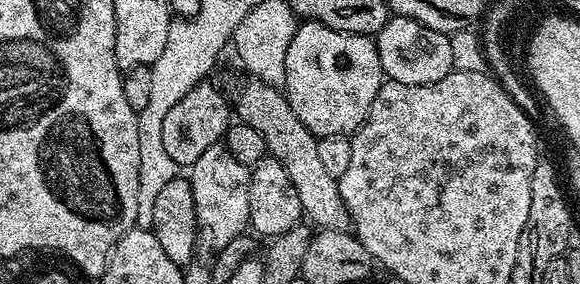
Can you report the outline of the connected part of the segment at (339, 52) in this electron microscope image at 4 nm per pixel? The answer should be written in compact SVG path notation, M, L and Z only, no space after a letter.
M305 20L297 24L294 39L290 39L290 47L286 47L286 79L282 89L294 115L298 115L302 123L306 123L306 127L316 138L326 135L347 137L355 133L367 119L374 103L374 95L378 95L385 80L375 40L363 33L334 31L317 21Z

